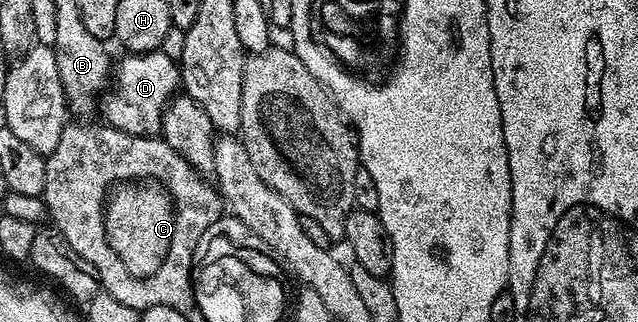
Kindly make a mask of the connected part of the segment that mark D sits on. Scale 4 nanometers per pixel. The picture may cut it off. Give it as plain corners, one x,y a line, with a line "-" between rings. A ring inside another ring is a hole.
161,49
156,51
144,51
141,53
123,54
123,59
116,63
116,83
118,79
118,88
114,95
106,93
100,99
100,115
102,115
109,126
115,127
118,131
123,131
129,135
149,135
157,136
162,129
162,114
170,104
171,99
180,91
180,67
168,53

